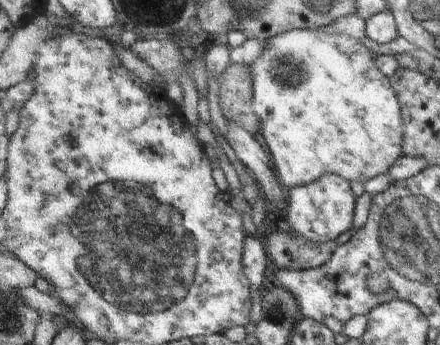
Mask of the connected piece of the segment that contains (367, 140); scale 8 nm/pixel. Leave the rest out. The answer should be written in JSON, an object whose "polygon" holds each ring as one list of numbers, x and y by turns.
{"polygon":[[297,29,288,33,271,37,260,61,252,67,254,76,254,111,262,119,262,127,259,130,269,152,273,155,273,166,276,168,280,183,284,184,286,190,302,187,322,179,325,175,337,175,347,181,356,181,361,184,376,179,379,175,387,173,389,167,393,166,404,155,404,123,401,114,399,97,380,68,376,67,376,57,379,54,369,51,361,39,356,39,344,34,333,34,318,30]]}

